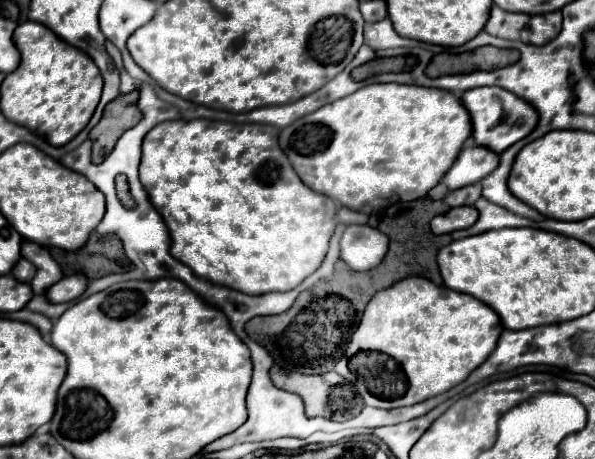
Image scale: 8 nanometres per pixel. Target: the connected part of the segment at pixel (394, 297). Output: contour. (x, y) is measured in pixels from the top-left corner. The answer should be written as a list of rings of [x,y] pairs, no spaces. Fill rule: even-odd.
[[[407,277],[373,295],[365,307],[357,331],[351,337],[347,353],[343,361],[335,365],[335,371],[357,387],[365,405],[397,409],[421,403],[465,381],[469,373],[477,369],[495,349],[501,331],[501,319],[493,313],[493,309],[489,309],[489,305],[467,293],[453,291],[445,285],[435,285],[425,277]]]

